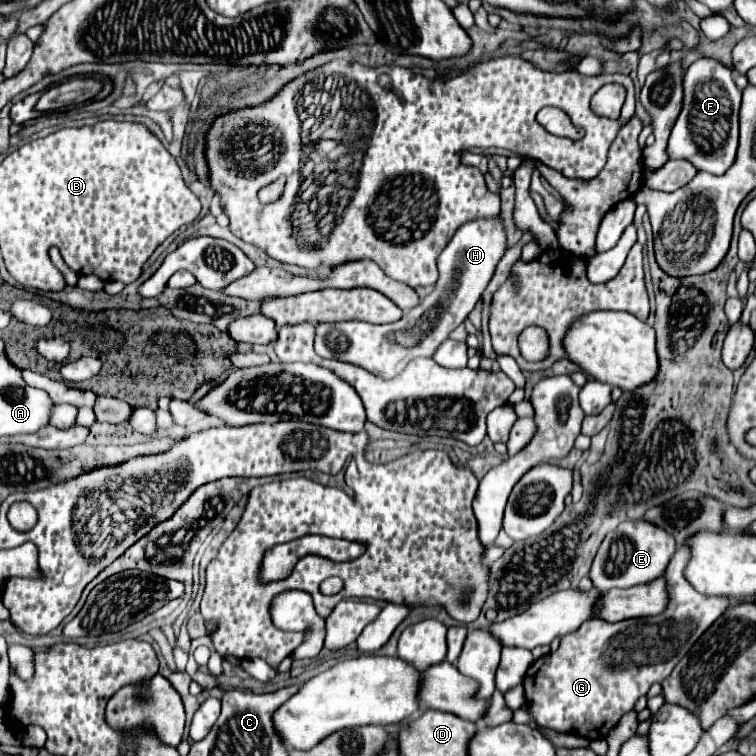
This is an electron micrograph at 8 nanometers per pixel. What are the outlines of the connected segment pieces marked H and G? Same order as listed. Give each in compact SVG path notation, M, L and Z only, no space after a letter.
M472 220L466 222L448 242L438 258L440 278L434 292L428 294L416 308L408 310L392 324L364 324L364 322L326 322L316 324L316 352L322 358L336 358L352 362L380 378L398 376L404 366L420 356L432 356L440 342L464 322L474 304L486 290L494 276L498 260L506 250L506 238L500 220Z
M688 542L676 548L664 572L664 576L674 576L674 596L662 614L620 622L586 620L576 632L562 636L556 652L538 658L528 668L524 678L526 702L540 726L578 734L588 740L606 738L654 682L670 676L680 658L730 604L728 598L698 594L684 578L686 564Z

